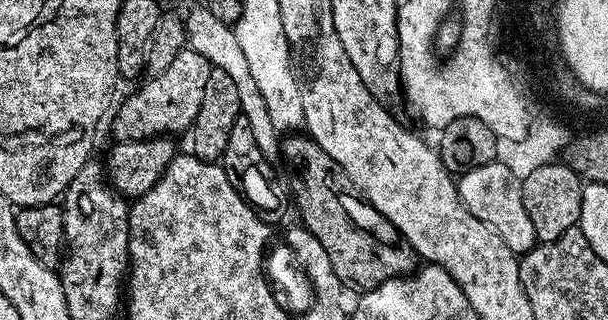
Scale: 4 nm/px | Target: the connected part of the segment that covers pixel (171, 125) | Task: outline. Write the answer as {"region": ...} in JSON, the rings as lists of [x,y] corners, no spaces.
{"region":[[[185,49],[166,65],[161,75],[145,78],[145,83],[121,105],[112,119],[112,131],[120,141],[142,141],[157,137],[176,137],[179,131],[187,132],[202,109],[206,81],[213,65],[202,53]]]}

